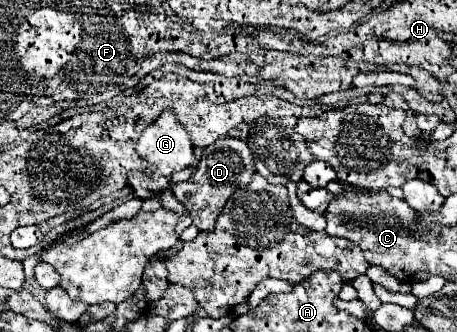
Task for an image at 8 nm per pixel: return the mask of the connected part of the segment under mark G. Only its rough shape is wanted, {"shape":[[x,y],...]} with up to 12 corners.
{"shape":[[165,110],[135,150],[147,170],[129,172],[133,194],[149,200],[171,174],[195,162],[189,134]]}

